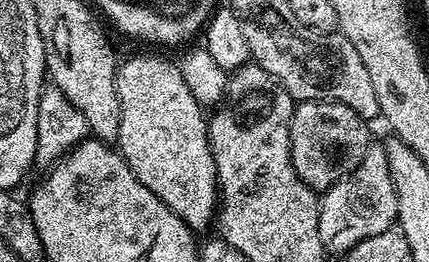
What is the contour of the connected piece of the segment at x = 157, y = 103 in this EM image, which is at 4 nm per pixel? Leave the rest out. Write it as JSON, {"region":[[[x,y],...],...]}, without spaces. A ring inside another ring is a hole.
{"region":[[[131,56],[127,61],[118,65],[115,81],[117,82],[117,94],[119,95],[119,105],[121,106],[121,126],[119,127],[119,138],[117,141],[117,151],[123,160],[133,170],[133,174],[151,193],[155,195],[161,202],[165,202],[165,206],[169,206],[169,210],[173,210],[173,214],[177,214],[182,218],[184,224],[192,230],[198,228],[212,227],[213,221],[217,216],[217,173],[215,170],[215,159],[211,153],[211,143],[207,137],[207,120],[203,112],[204,105],[197,102],[197,98],[193,98],[193,94],[189,94],[189,86],[185,86],[185,78],[181,78],[181,70],[178,63],[174,59],[166,60],[163,56]]]}

